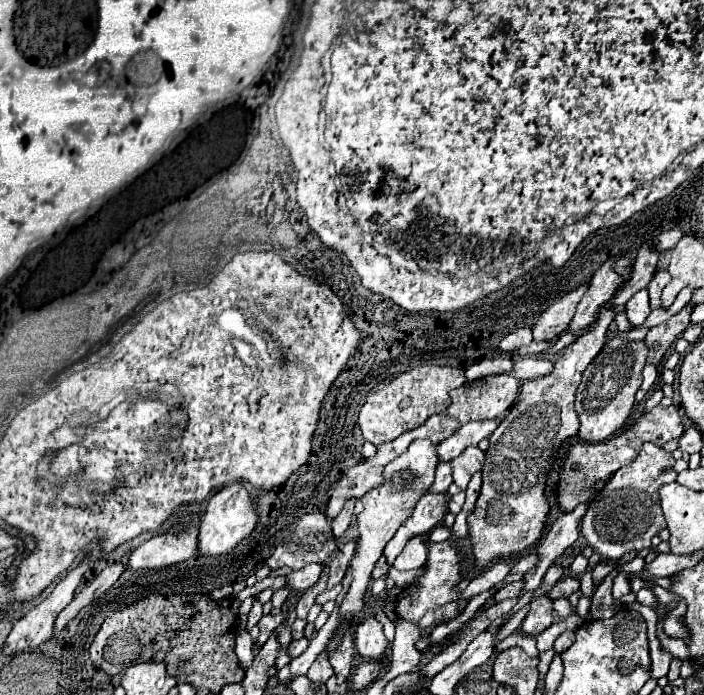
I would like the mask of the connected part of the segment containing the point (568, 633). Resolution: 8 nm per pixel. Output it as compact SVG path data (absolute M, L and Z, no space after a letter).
M565 630L557 640L555 640L555 644L553 644L553 650L555 652L563 652L565 648L569 648L571 644L573 644L573 640L575 640L575 632L573 630Z

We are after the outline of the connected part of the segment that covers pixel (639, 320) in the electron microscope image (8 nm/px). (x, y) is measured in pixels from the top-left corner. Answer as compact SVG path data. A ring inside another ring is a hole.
M647 290L637 292L637 294L625 304L625 314L627 314L631 326L641 326L641 324L647 320L647 316L651 314Z

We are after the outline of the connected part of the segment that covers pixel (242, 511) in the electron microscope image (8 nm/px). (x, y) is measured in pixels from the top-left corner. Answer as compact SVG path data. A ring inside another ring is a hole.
M233 482L223 486L207 504L203 522L201 522L201 532L199 532L199 552L205 556L221 556L231 552L243 538L251 534L259 520L257 514L257 504L245 490L241 482Z

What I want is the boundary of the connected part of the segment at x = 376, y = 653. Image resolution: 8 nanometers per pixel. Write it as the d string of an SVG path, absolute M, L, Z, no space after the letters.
M365 618L355 630L355 648L363 658L381 658L387 648L383 626L373 618Z

